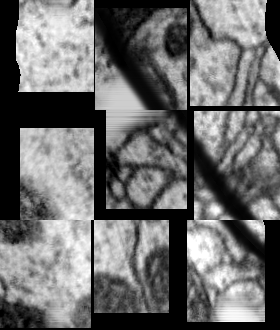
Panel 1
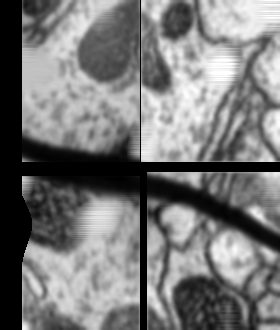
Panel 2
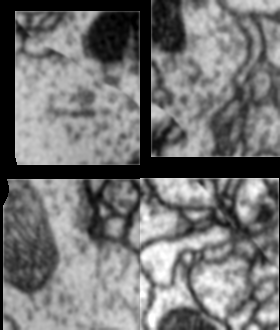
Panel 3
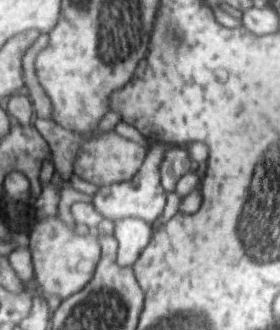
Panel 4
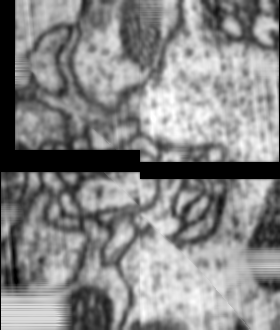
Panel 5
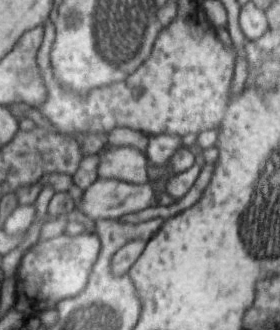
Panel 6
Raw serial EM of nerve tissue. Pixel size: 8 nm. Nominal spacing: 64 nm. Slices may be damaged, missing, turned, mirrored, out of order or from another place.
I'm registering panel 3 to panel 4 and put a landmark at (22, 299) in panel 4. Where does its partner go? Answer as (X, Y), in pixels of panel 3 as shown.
(267, 324)

